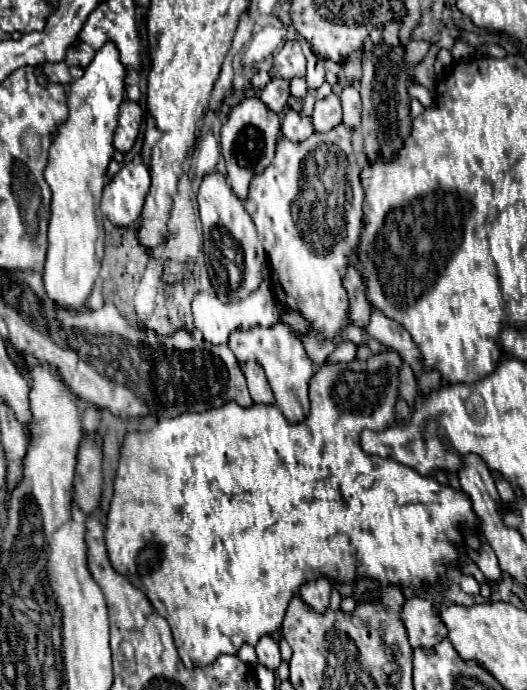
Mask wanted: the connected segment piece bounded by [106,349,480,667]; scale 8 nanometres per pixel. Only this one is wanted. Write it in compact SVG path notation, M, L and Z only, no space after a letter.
M384 349L382 353L370 355L366 361L354 359L350 363L322 363L320 369L310 379L310 415L300 423L288 423L288 419L274 403L272 405L254 403L250 407L240 407L234 401L228 401L228 405L222 405L220 409L208 409L204 413L184 413L180 417L162 419L150 431L136 431L126 435L124 445L120 449L120 465L114 481L114 499L106 523L108 555L112 565L128 579L132 579L136 587L140 589L146 587L150 603L170 623L174 633L174 643L186 667L210 665L224 653L236 653L242 643L256 645L262 635L270 635L276 629L280 629L292 595L296 595L300 585L304 585L310 579L326 577L336 583L352 583L357 576L364 576L386 585L402 585L410 587L412 591L418 591L422 587L436 585L450 567L456 569L460 567L460 557L464 555L464 533L460 531L460 523L464 523L464 527L470 533L476 533L476 529L480 527L480 519L472 509L468 493L452 489L450 485L442 485L430 475L420 475L416 469L406 467L390 457L368 455L358 445L360 433L364 429L384 431L388 425L394 423L396 401L400 391L400 379L398 379L400 365L402 357L394 349Z

